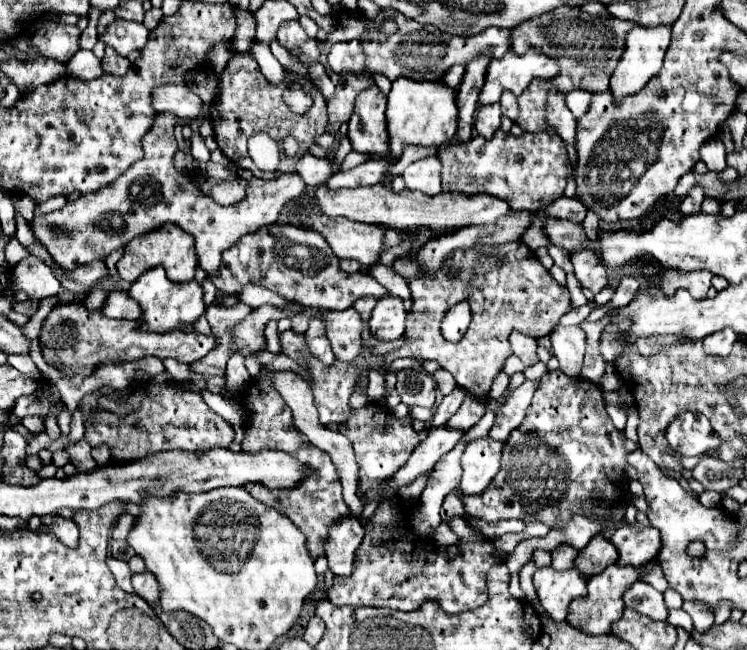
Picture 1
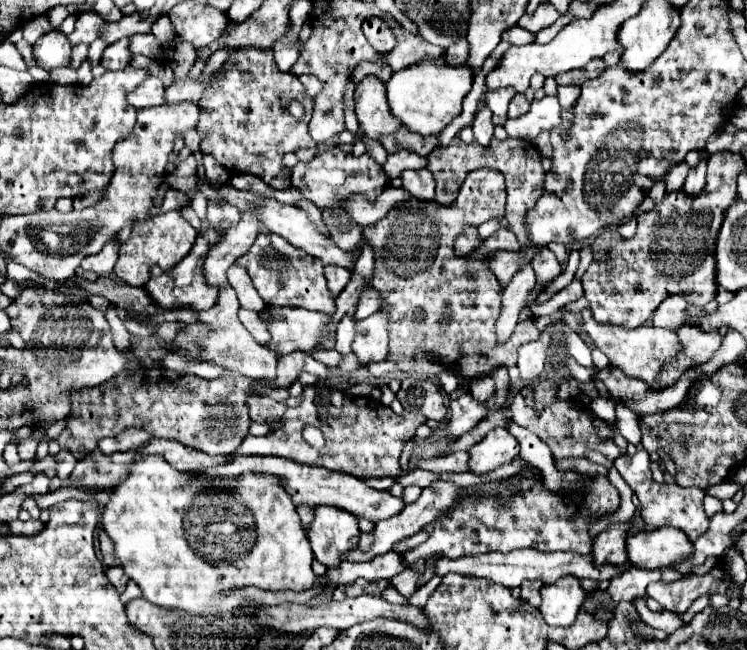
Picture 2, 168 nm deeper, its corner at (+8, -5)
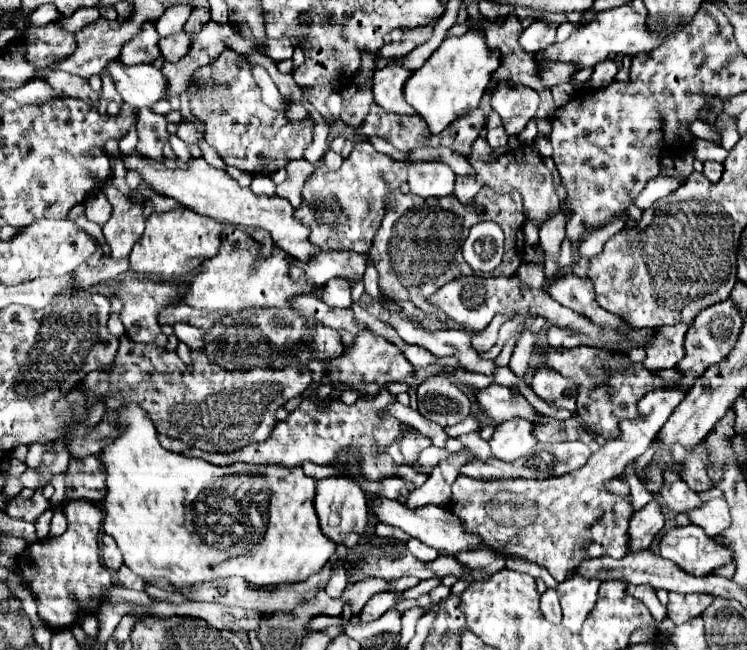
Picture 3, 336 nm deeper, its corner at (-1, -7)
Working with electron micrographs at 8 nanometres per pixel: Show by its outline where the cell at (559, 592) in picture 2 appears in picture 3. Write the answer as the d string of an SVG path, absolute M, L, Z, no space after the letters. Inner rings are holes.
M571 576L565 582L557 584L557 594L563 610L563 626L571 632L579 632L583 620L591 612L597 600L599 580L587 580L583 576Z

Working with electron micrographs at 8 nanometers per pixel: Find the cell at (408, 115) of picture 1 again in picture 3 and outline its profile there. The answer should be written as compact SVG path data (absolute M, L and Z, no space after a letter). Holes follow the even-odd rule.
M469 30L459 38L445 38L441 46L429 56L429 60L409 76L403 88L405 100L427 122L429 130L433 134L439 134L453 120L469 114L479 106L483 92L491 84L491 72L497 66L499 66L499 52L487 48L483 32Z

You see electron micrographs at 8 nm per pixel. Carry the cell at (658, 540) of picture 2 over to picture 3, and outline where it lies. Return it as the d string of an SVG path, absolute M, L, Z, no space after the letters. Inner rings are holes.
M697 524L669 530L659 542L659 554L693 576L705 576L731 562L727 546L719 546Z

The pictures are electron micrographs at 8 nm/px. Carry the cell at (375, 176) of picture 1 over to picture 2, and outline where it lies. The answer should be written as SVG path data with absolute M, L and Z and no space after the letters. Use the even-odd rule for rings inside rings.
M396 152L396 154L390 154L386 164L384 164L384 172L388 174L388 178L398 178L402 170L406 168L424 168L426 166L426 158L414 154L414 152Z

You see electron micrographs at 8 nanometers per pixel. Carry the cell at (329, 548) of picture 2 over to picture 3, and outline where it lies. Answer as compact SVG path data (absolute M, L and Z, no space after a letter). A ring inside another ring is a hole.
M325 478L317 482L317 496L315 496L315 510L319 516L321 532L335 542L337 546L353 548L367 532L369 526L369 512L367 512L367 496L365 492L343 478Z

